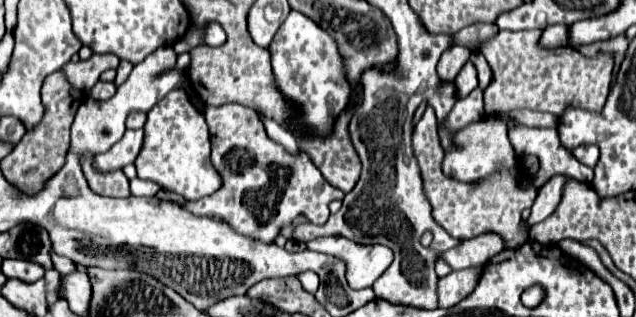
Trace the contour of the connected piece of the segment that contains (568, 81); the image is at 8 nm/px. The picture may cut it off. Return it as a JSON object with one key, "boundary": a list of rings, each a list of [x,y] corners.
{"boundary":[[[499,31],[490,41],[482,45],[480,52],[483,54],[493,71],[491,85],[484,90],[484,109],[486,115],[496,115],[515,111],[515,109],[533,109],[533,111],[545,111],[553,115],[561,115],[563,107],[583,107],[589,111],[599,111],[607,99],[611,77],[613,77],[613,53],[599,53],[597,57],[589,59],[583,57],[573,47],[557,47],[547,49],[539,43],[543,31]]]}

